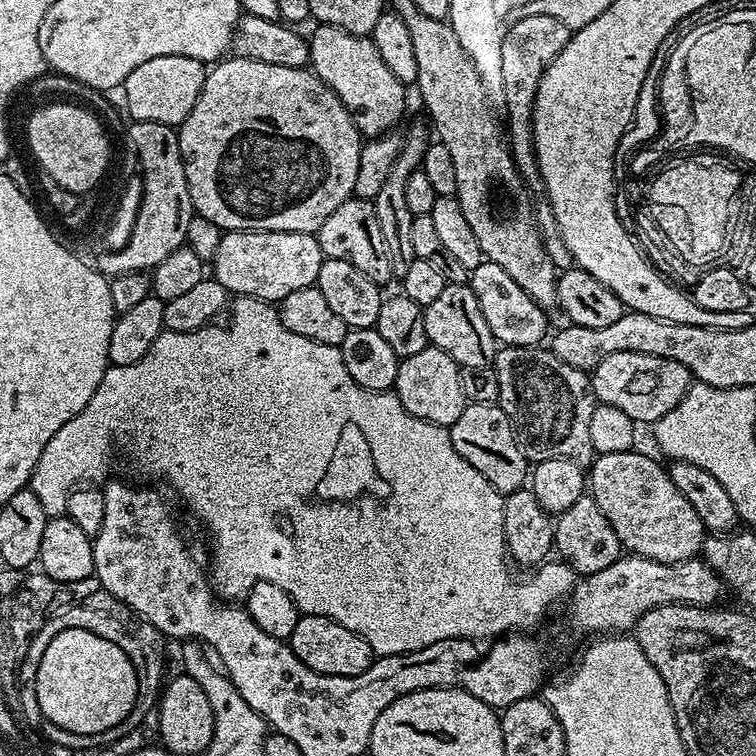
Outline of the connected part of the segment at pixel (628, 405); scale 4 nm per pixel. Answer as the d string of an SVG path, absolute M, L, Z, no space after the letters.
M637 352L610 354L610 358L602 358L602 362L598 362L598 366L590 373L592 395L597 401L623 410L641 425L651 425L670 414L670 410L674 410L674 406L682 402L686 390L693 382L692 375L686 370L686 366L682 366L682 362Z

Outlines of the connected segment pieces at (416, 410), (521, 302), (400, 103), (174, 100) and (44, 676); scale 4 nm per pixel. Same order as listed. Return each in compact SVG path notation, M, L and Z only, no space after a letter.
M429 346L418 350L418 354L410 354L401 359L394 391L402 406L406 406L414 418L422 418L431 424L448 428L458 422L466 403L459 373L460 365L454 362L454 358L450 358L450 354Z
M489 260L482 261L470 274L470 286L478 298L478 306L482 306L486 326L490 326L490 334L494 334L501 345L534 348L543 341L540 339L544 335L549 335L549 313L540 308L538 302L534 302L534 298L530 298L530 294L526 294L526 290L522 290L522 286L518 286L518 282L514 282L514 278L506 274L506 270L502 270L502 266Z
M316 24L308 36L308 62L310 70L346 106L352 121L361 137L382 136L393 131L394 125L404 114L405 84L394 78L386 67L386 62L378 55L378 46L374 46L371 36L346 34L338 26Z
M163 56L162 58L150 58L150 62L142 62L142 66L138 66L135 70L134 70L134 74L130 74L125 80L124 83L122 85L122 93L124 92L124 104L123 107L126 109L127 112L127 108L128 107L128 112L129 112L129 117L131 117L132 120L141 120L142 122L162 122L163 124L171 124L173 126L179 126L181 124L183 124L184 120L188 117L188 115L190 114L190 110L194 110L194 102L198 102L198 94L202 94L202 86L204 85L204 77L206 75L206 64L205 61L203 60L195 60L194 58L186 58L185 56Z
M64 630L52 641L38 666L37 700L43 719L54 726L74 734L99 734L118 726L130 714L136 700L134 668L126 654L122 654L122 650L118 650L114 643L106 642L106 638L90 634L90 630Z

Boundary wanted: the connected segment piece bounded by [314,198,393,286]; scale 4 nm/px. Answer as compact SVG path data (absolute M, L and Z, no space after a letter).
M350 198L342 202L342 206L338 206L338 210L334 210L326 222L322 222L314 235L327 259L350 262L350 266L362 270L370 282L381 286L393 279L390 258L386 258L386 242L382 242L382 226L378 226L378 214L373 201Z

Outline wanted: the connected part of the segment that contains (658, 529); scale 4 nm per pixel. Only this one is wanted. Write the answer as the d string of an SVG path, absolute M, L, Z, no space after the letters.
M640 450L596 456L588 468L588 490L625 551L667 564L701 555L704 523L678 492L667 469Z

